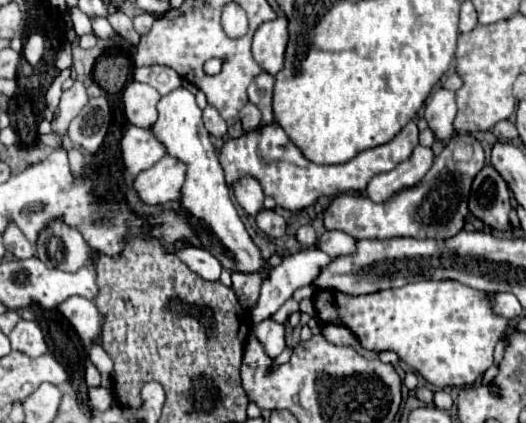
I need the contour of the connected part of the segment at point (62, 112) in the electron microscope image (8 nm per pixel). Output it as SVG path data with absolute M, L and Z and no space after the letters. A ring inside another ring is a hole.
M76 81L68 91L62 93L62 99L60 99L60 105L58 105L58 113L52 119L52 129L54 129L52 133L56 135L60 147L62 147L62 141L64 141L64 135L68 131L70 121L84 109L86 103L88 103L86 87L80 81Z

